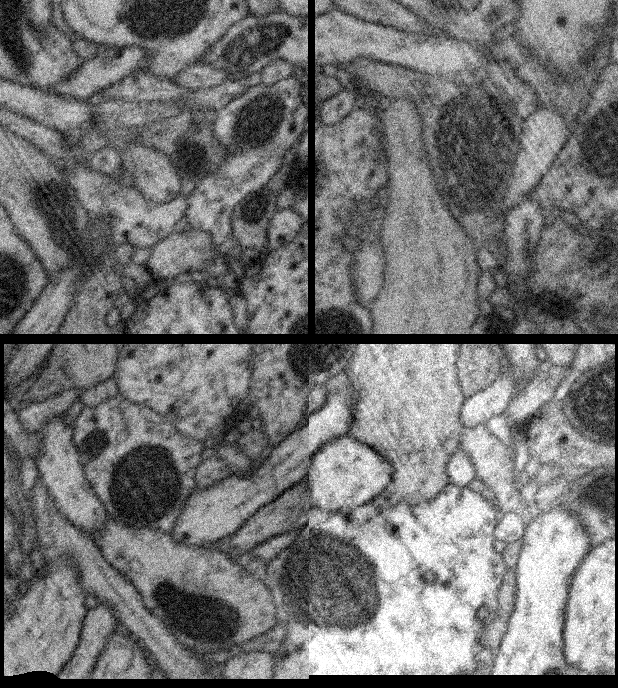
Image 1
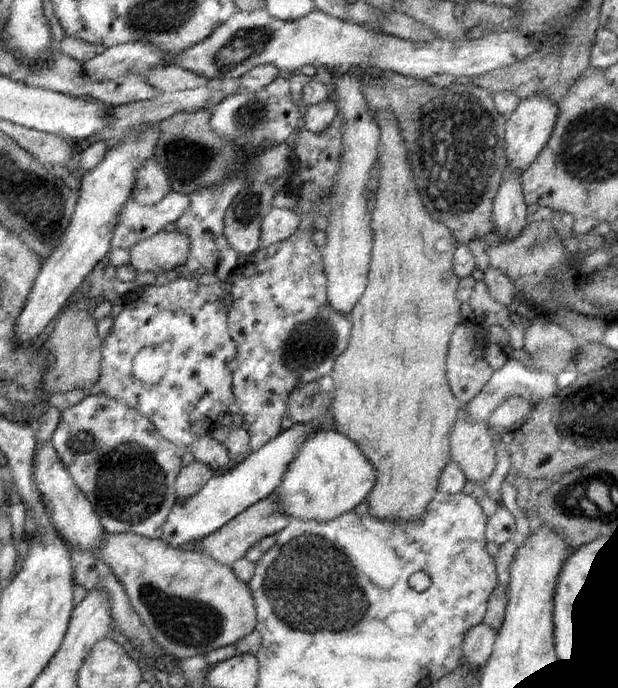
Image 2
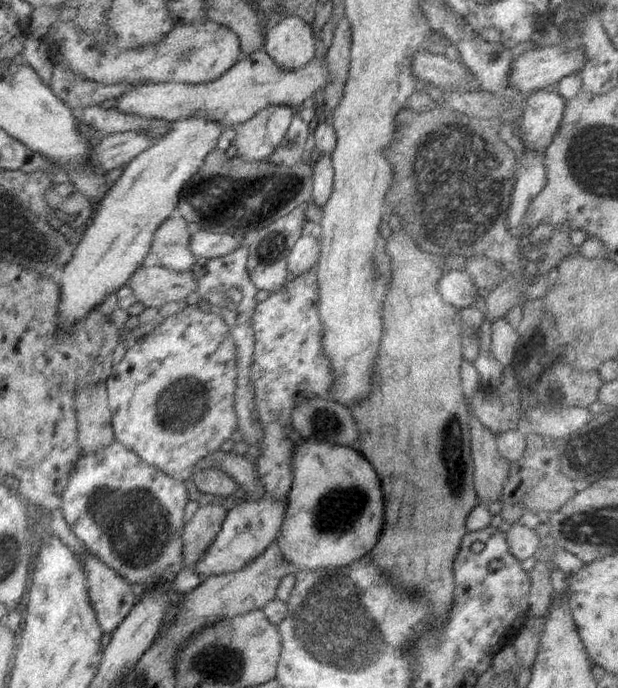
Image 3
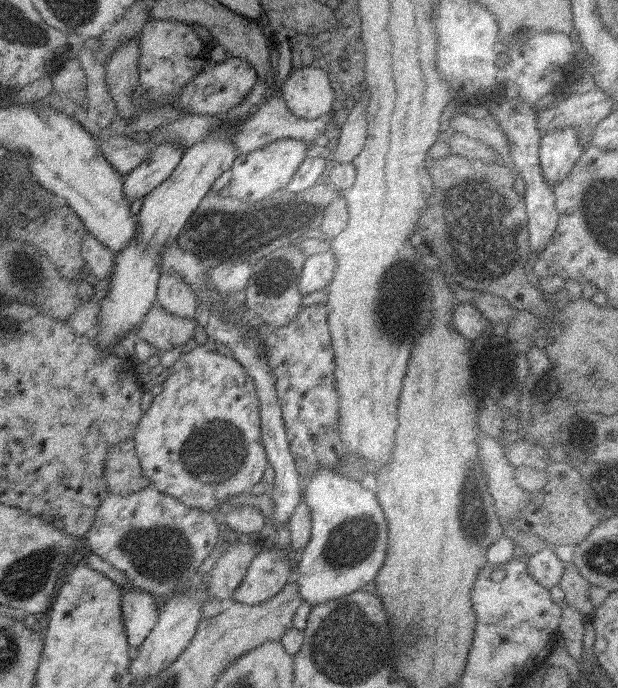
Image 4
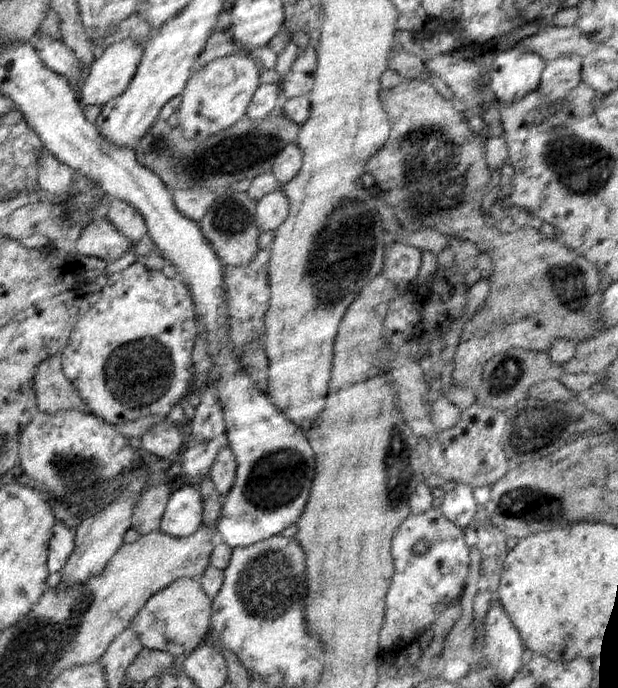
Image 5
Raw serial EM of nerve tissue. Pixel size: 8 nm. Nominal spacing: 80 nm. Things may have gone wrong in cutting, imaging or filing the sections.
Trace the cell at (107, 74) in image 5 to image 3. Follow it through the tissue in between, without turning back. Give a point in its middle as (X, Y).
(112, 154)

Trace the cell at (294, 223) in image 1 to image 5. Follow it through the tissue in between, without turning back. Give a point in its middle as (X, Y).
(272, 212)

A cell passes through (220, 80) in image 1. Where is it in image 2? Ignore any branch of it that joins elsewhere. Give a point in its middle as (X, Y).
(167, 79)

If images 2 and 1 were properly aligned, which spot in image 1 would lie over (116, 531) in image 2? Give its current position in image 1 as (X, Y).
(131, 530)

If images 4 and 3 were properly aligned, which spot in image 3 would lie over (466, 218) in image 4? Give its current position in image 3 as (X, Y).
(443, 179)

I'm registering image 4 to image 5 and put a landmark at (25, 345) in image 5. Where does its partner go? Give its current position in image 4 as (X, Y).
(95, 441)

